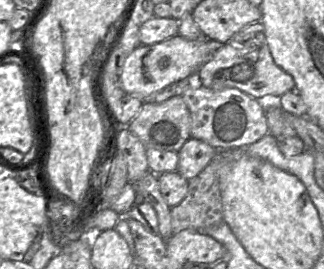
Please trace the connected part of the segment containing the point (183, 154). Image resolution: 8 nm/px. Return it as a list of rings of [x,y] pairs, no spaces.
[[[189,138],[178,151],[177,171],[188,181],[193,179],[209,164],[216,151],[202,140]]]

